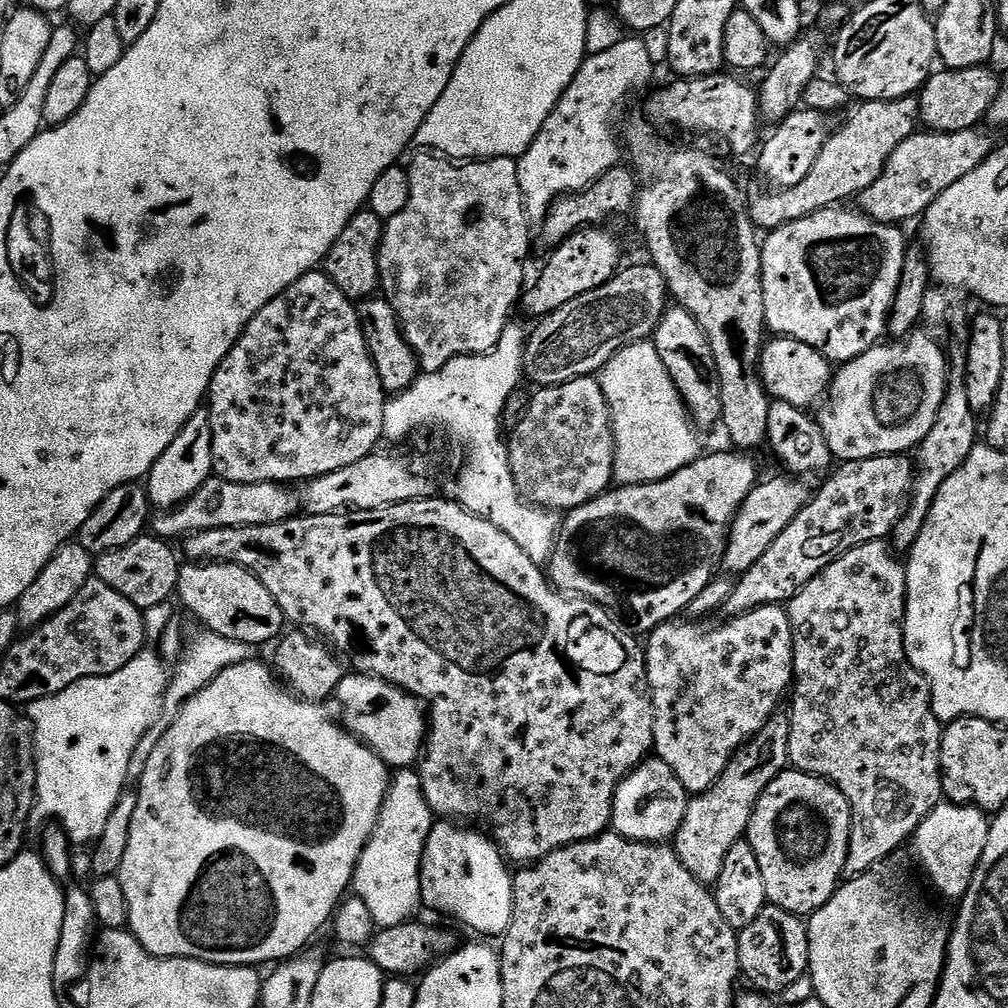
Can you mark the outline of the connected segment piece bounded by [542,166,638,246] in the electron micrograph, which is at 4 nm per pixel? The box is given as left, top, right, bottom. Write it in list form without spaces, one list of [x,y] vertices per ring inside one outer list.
[[[624,166],[611,168],[606,174],[599,176],[588,188],[571,195],[563,195],[553,201],[542,225],[542,231],[544,231],[545,238],[549,240],[549,245],[561,244],[565,238],[580,231],[581,228],[607,225],[609,223],[607,220],[612,220],[615,216],[624,216],[627,212],[629,215],[635,209],[638,180],[627,167],[625,168]]]

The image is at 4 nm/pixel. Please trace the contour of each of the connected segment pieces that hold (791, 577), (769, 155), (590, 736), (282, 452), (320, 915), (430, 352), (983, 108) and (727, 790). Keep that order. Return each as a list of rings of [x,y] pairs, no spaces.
[[[904,454],[875,456],[865,460],[845,460],[839,467],[827,477],[829,480],[817,492],[815,489],[808,505],[792,519],[790,526],[786,526],[786,530],[782,530],[782,534],[778,534],[778,538],[770,542],[770,550],[766,550],[766,554],[762,554],[762,558],[758,558],[758,562],[754,562],[754,566],[750,566],[750,570],[746,570],[735,581],[734,594],[726,598],[723,607],[729,617],[741,616],[744,612],[771,604],[787,605],[789,600],[796,597],[798,590],[802,590],[802,586],[810,582],[810,578],[826,570],[826,566],[842,558],[842,554],[854,550],[854,546],[875,540],[888,540],[891,537],[892,529],[904,517],[906,501],[912,491],[913,461]]]
[[[801,107],[791,112],[786,119],[779,121],[768,141],[765,139],[759,145],[760,172],[768,180],[773,180],[777,189],[793,188],[810,174],[810,166],[814,166],[814,158],[822,154],[822,146],[831,138],[838,127],[837,121],[832,121],[824,112],[816,108]]]
[[[440,499],[387,504],[378,510],[331,512],[329,516],[297,514],[290,520],[266,526],[202,530],[183,537],[183,555],[188,555],[187,559],[192,562],[237,564],[250,570],[260,579],[262,586],[274,594],[278,606],[282,606],[285,621],[292,623],[293,620],[296,623],[293,625],[319,634],[337,653],[353,652],[360,656],[360,664],[364,667],[361,669],[370,670],[371,675],[389,680],[421,700],[426,705],[430,723],[418,771],[430,810],[445,821],[471,822],[487,830],[500,852],[513,865],[531,866],[554,850],[592,840],[609,831],[615,791],[653,751],[654,714],[652,691],[648,689],[648,667],[644,661],[645,649],[642,644],[640,648],[636,641],[639,639],[617,617],[593,600],[569,598],[553,588],[545,569],[534,563],[530,554],[525,554],[510,534],[502,534],[498,526],[468,512],[459,502],[452,501],[451,504]]]
[[[323,270],[310,271],[305,276],[299,276],[287,290],[278,294],[278,298],[274,298],[274,302],[262,306],[262,310],[254,314],[254,318],[246,326],[235,346],[228,349],[226,358],[214,374],[206,397],[206,411],[212,431],[212,471],[226,482],[288,484],[296,482],[292,480],[307,482],[325,476],[334,470],[342,470],[342,466],[354,466],[354,462],[373,455],[377,451],[376,443],[381,443],[384,435],[382,418],[385,403],[386,393],[382,378],[378,378],[378,370],[366,346],[364,326],[356,313],[356,304],[346,294],[342,294],[342,290],[338,290],[338,286]]]
[[[253,658],[219,672],[186,702],[174,726],[170,726],[170,730],[162,734],[162,742],[154,746],[154,754],[143,761],[138,806],[134,810],[134,822],[130,822],[130,842],[118,875],[122,890],[126,890],[127,927],[151,956],[181,956],[229,966],[261,966],[303,953],[307,949],[304,947],[326,928],[340,901],[345,899],[362,850],[380,821],[390,783],[390,769],[383,758],[343,723],[335,724],[323,703],[300,699],[281,683],[269,665],[268,668],[259,658]]]
[[[428,150],[415,153],[412,165],[407,165],[406,171],[410,178],[410,202],[406,207],[394,214],[394,218],[387,220],[384,226],[384,236],[380,240],[380,250],[376,257],[376,265],[380,271],[380,288],[385,300],[389,300],[392,309],[400,320],[400,329],[404,331],[406,342],[416,351],[421,369],[424,372],[442,370],[446,362],[459,356],[477,356],[483,352],[490,352],[498,341],[505,339],[504,327],[508,324],[508,315],[512,307],[517,307],[522,296],[524,284],[524,259],[528,256],[528,231],[530,225],[527,210],[524,209],[523,190],[519,188],[517,161],[511,156],[499,156],[493,160],[469,160],[467,162],[453,162],[439,154]]]
[[[981,66],[979,68],[944,68],[943,70],[933,71],[925,82],[923,88],[918,93],[920,102],[920,124],[930,132],[961,132],[962,130],[970,130],[979,125],[979,120],[983,121],[987,117],[990,106],[994,106],[994,98],[998,98],[998,90],[1000,89],[1000,76],[991,72],[991,67]]]
[[[771,716],[754,734],[751,740],[733,756],[731,762],[722,770],[718,782],[705,792],[693,795],[686,806],[685,817],[674,837],[674,847],[682,866],[698,878],[698,882],[715,885],[718,874],[722,874],[722,862],[730,854],[734,842],[745,839],[750,818],[756,809],[758,798],[789,767],[790,722],[788,716]]]

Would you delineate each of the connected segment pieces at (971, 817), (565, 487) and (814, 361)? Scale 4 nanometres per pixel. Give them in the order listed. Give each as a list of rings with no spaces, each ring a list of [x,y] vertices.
[[[941,802],[916,827],[910,848],[916,851],[916,856],[920,859],[929,882],[946,899],[959,902],[964,899],[966,890],[970,890],[974,870],[978,870],[978,862],[982,862],[982,850],[986,850],[989,823],[989,813],[974,808],[971,804]]]
[[[596,376],[540,386],[535,391],[506,444],[510,470],[527,503],[567,514],[613,487],[616,443],[610,406]]]
[[[782,336],[765,343],[764,352],[760,356],[760,374],[764,389],[772,400],[790,402],[790,406],[812,410],[812,407],[815,409],[827,397],[828,390],[832,387],[834,365],[831,360],[818,354],[814,346],[806,346],[806,342]]]

